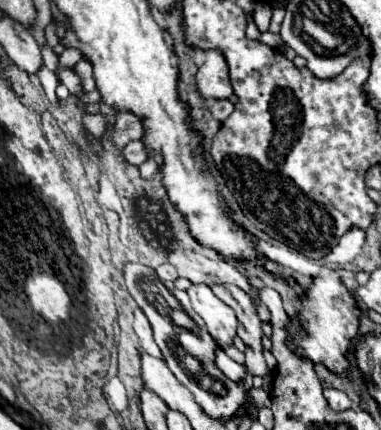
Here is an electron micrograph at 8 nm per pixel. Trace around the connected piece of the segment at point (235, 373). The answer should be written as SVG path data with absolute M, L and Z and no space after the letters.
M222 350L216 352L216 364L218 368L232 380L244 380L244 374L246 374L246 366L244 364L236 364L234 360L230 360Z

